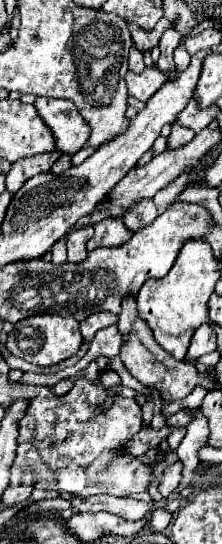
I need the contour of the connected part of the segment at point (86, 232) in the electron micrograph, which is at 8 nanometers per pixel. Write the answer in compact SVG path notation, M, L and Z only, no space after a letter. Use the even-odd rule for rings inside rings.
M83 226L83 230L75 230L71 228L67 234L67 254L71 262L81 262L87 256L85 250L85 242L91 238L93 234L93 226Z

